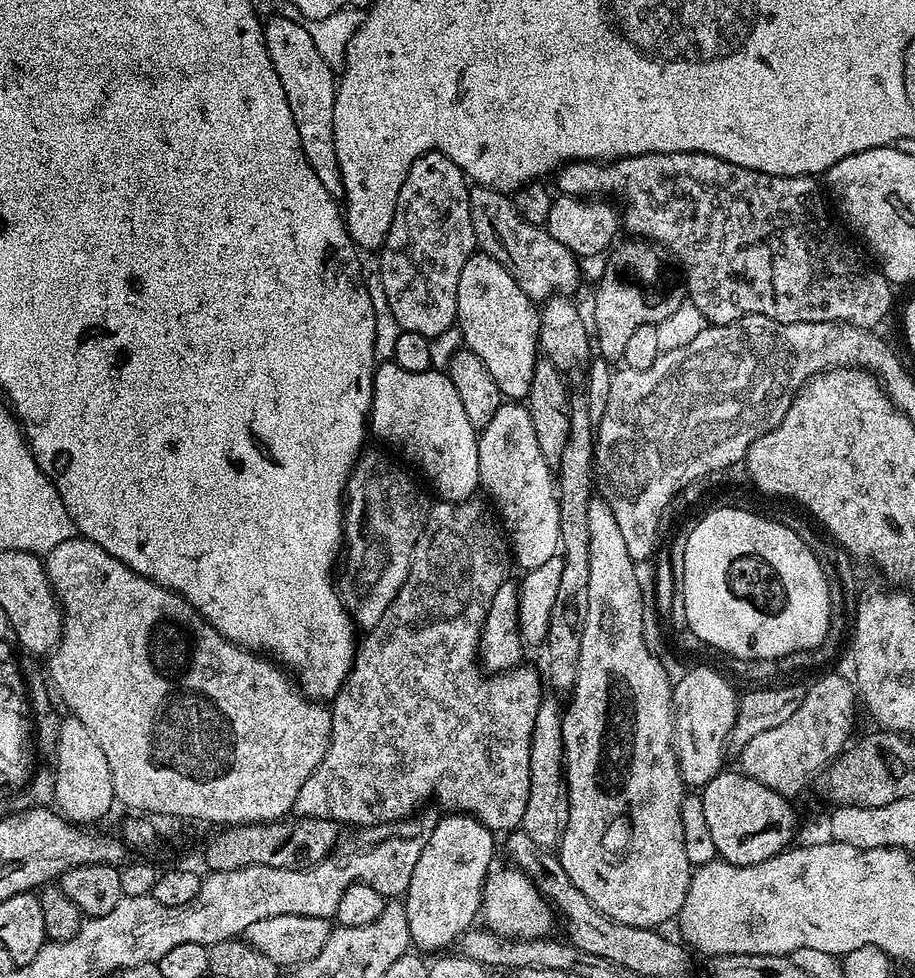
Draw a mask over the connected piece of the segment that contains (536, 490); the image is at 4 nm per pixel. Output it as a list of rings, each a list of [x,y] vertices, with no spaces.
[[[523,403],[501,404],[498,414],[490,418],[490,426],[479,429],[478,474],[480,488],[488,491],[487,499],[494,508],[496,503],[495,511],[506,529],[515,563],[517,560],[521,569],[527,570],[542,566],[542,562],[550,562],[550,558],[560,551],[560,515],[554,468],[542,458],[538,434],[534,434],[534,422]]]

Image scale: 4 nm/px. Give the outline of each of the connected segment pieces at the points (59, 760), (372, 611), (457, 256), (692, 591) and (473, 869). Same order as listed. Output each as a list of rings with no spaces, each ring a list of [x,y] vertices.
[[[72,715],[63,717],[60,721],[58,730],[58,744],[54,755],[54,808],[66,820],[71,820],[73,824],[81,826],[92,826],[95,820],[100,820],[108,811],[111,810],[112,804],[116,800],[114,786],[112,785],[112,775],[110,766],[106,763],[106,754],[102,754],[102,749],[98,747],[98,742],[94,742],[94,734],[78,722],[78,718]]]
[[[365,451],[352,467],[352,475],[348,478],[346,507],[344,510],[344,534],[346,537],[346,556],[348,565],[338,572],[338,591],[340,601],[352,617],[357,629],[367,630],[376,625],[378,618],[386,614],[390,602],[398,594],[398,590],[406,582],[410,570],[410,558],[414,554],[414,546],[424,529],[428,517],[429,505],[424,504],[424,496],[420,488],[391,460],[380,452]]]
[[[425,152],[412,163],[406,182],[402,182],[396,211],[392,213],[388,231],[383,233],[382,247],[378,252],[383,289],[401,332],[431,338],[454,327],[458,310],[458,278],[462,275],[462,266],[466,266],[476,251],[474,222],[470,222],[470,184],[464,171],[441,152]]]
[[[729,506],[716,508],[708,512],[688,532],[684,540],[682,551],[684,553],[684,588],[682,594],[686,598],[686,614],[682,617],[683,623],[688,623],[688,628],[704,644],[717,648],[717,653],[725,656],[737,656],[747,660],[773,660],[782,658],[786,654],[806,652],[809,648],[818,648],[827,638],[828,627],[831,624],[831,600],[828,593],[826,578],[823,576],[822,566],[818,564],[814,554],[808,548],[794,530],[790,530],[785,524],[769,518],[767,515],[759,516],[755,510],[738,509]]]
[[[444,814],[436,821],[436,829],[430,834],[430,842],[422,849],[410,878],[408,891],[402,897],[406,910],[406,922],[410,922],[410,938],[421,953],[440,954],[457,943],[460,937],[477,923],[484,883],[493,871],[492,855],[496,852],[497,837],[482,822],[463,814]]]

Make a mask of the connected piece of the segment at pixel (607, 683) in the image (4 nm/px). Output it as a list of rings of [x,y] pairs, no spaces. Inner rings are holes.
[[[596,494],[593,495],[592,501],[590,502],[590,507],[588,509],[588,527],[590,529],[590,611],[586,613],[586,630],[582,630],[582,662],[578,666],[578,678],[576,679],[576,685],[572,688],[570,693],[570,699],[572,701],[566,704],[563,709],[562,715],[564,721],[562,722],[562,742],[564,747],[562,749],[562,768],[566,773],[566,780],[568,776],[568,821],[563,821],[562,831],[558,836],[558,859],[562,870],[566,870],[566,878],[570,878],[572,885],[578,890],[582,890],[582,894],[586,894],[586,898],[592,896],[589,902],[596,906],[600,904],[597,910],[604,908],[601,913],[607,916],[610,920],[617,920],[619,924],[625,924],[626,926],[638,926],[639,928],[655,928],[659,929],[660,924],[664,924],[667,920],[675,921],[679,917],[682,906],[686,902],[686,894],[690,890],[690,882],[692,881],[692,874],[694,871],[694,865],[690,862],[690,858],[686,858],[686,849],[682,843],[682,802],[684,801],[686,795],[686,785],[682,774],[680,773],[680,766],[676,761],[676,749],[673,747],[672,741],[672,690],[674,685],[670,682],[670,679],[666,676],[666,670],[663,669],[662,662],[653,653],[650,652],[648,646],[646,646],[646,638],[643,637],[643,600],[641,587],[638,586],[637,575],[635,573],[635,566],[637,561],[630,558],[630,550],[626,550],[626,538],[622,538],[622,526],[618,526],[618,521],[614,518],[614,510],[610,510],[610,506],[604,500],[604,497]],[[615,816],[628,816],[628,820],[632,823],[632,841],[629,842],[628,848],[629,852],[625,854],[621,860],[608,860],[608,856],[604,853],[604,827],[607,826],[608,820],[612,820]]]

